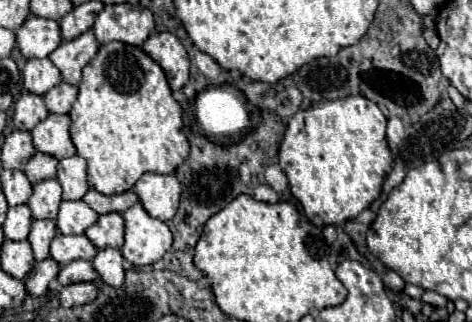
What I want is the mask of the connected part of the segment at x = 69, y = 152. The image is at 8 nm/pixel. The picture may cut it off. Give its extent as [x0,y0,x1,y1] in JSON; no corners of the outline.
[31,114,75,160]

